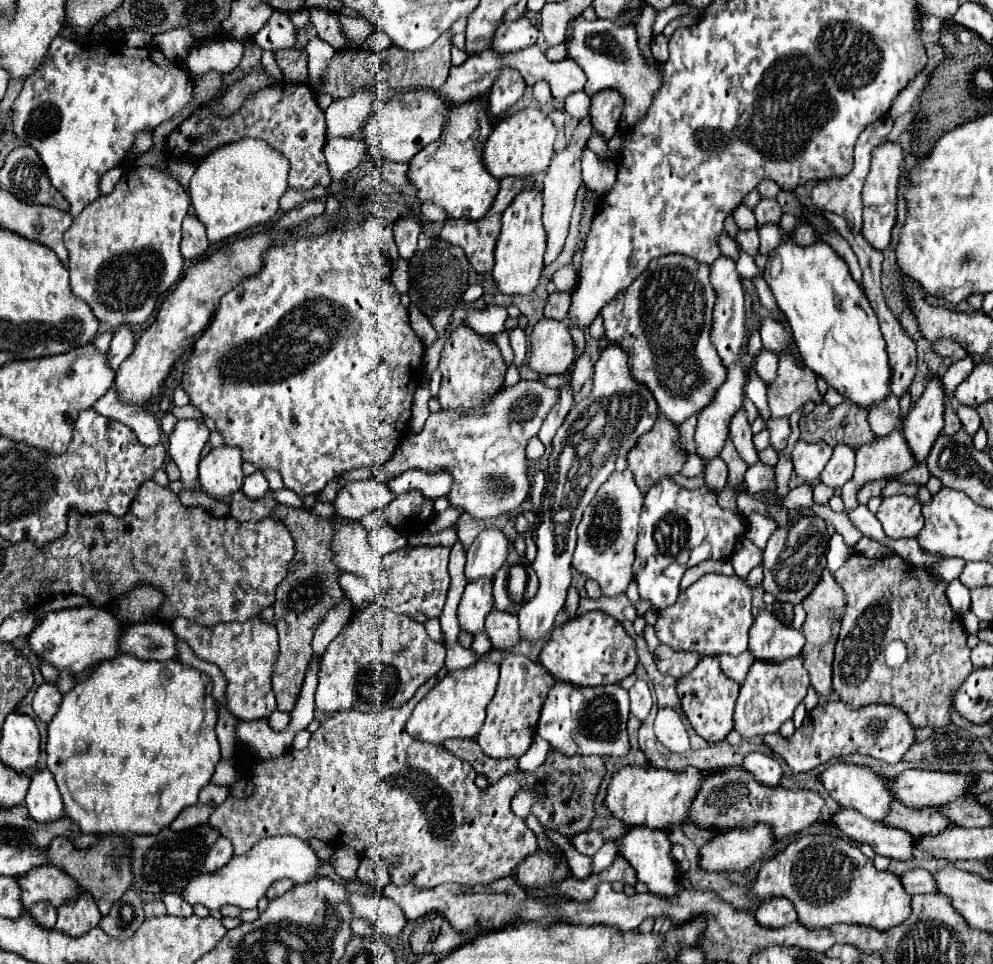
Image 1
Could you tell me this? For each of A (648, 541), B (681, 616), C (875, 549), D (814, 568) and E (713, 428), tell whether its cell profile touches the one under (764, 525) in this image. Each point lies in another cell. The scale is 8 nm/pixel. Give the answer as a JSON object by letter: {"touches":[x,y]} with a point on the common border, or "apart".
{"A":{"touches":[747,527]},"B":"apart","C":"apart","D":{"touches":[769,538]},"E":"apart"}

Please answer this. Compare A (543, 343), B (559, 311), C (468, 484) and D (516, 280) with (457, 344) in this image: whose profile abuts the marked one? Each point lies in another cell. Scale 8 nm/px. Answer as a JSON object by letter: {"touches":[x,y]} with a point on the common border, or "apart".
{"A":"apart","B":"apart","C":{"touches":[472,408]},"D":"apart"}

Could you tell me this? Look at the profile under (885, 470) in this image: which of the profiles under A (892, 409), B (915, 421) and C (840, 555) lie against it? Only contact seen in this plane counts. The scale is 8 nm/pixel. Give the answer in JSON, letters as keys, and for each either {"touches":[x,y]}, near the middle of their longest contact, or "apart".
{"A":{"touches":[888,434]},"B":{"touches":[908,445]},"C":"apart"}

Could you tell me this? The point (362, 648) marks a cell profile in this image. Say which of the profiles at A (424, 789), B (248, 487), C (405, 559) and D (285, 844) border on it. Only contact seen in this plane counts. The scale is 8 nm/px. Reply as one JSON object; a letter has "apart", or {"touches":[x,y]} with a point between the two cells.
{"A":{"touches":[409,698]},"B":"apart","C":{"touches":[401,614]},"D":"apart"}

